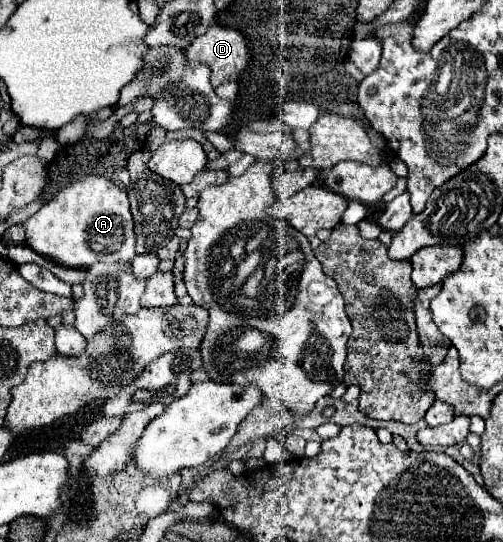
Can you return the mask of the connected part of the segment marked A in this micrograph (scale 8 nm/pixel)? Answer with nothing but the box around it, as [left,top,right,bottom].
[24,175,134,269]

